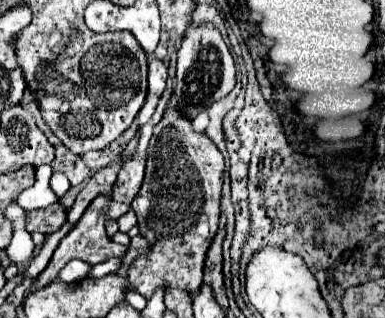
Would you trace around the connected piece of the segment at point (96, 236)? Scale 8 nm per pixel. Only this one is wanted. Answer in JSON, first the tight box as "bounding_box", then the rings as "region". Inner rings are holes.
{"bounding_box":[35,197,127,289],"region":[[[97,197],[97,199],[87,207],[87,211],[85,211],[83,217],[79,219],[79,223],[61,239],[61,243],[59,243],[59,247],[55,249],[55,253],[53,253],[53,257],[51,257],[47,269],[37,277],[35,289],[37,289],[37,287],[45,287],[51,279],[55,279],[57,273],[59,273],[71,259],[81,259],[81,261],[87,261],[89,265],[97,265],[97,263],[101,263],[101,261],[107,261],[107,259],[111,259],[111,257],[123,257],[123,255],[127,253],[127,247],[109,241],[107,235],[105,235],[105,211],[107,211],[107,205],[109,205],[109,203],[111,203],[109,197]]]}

